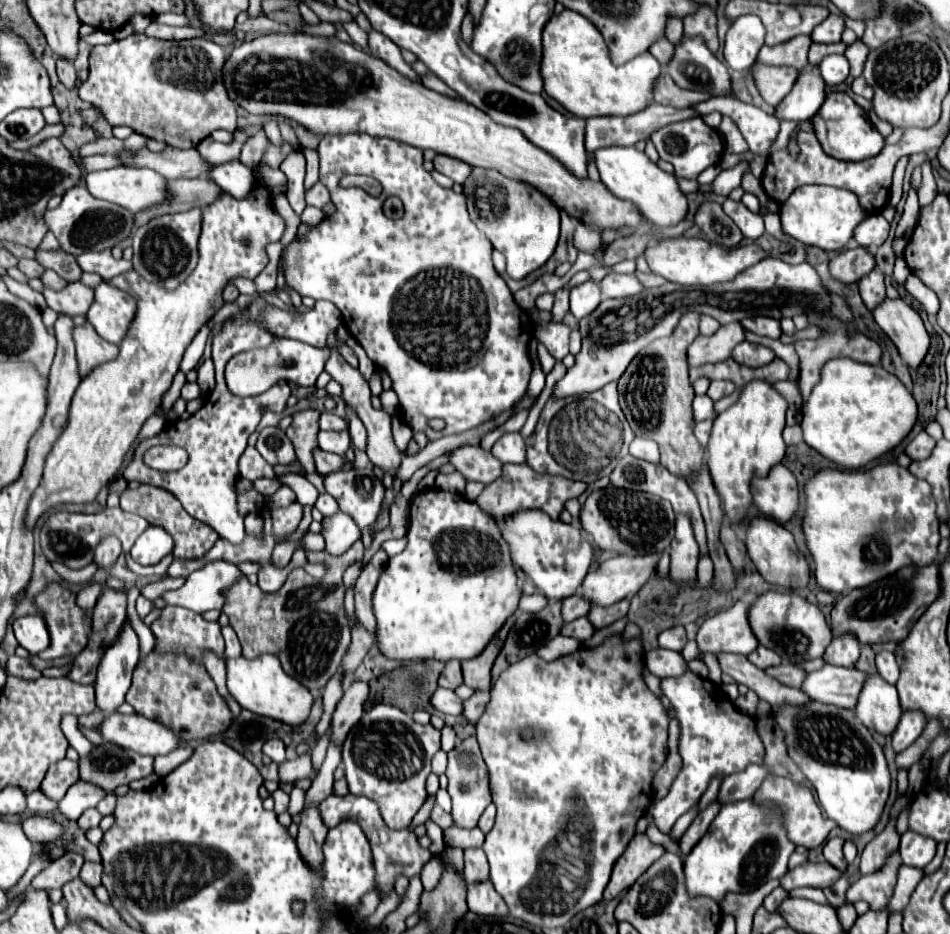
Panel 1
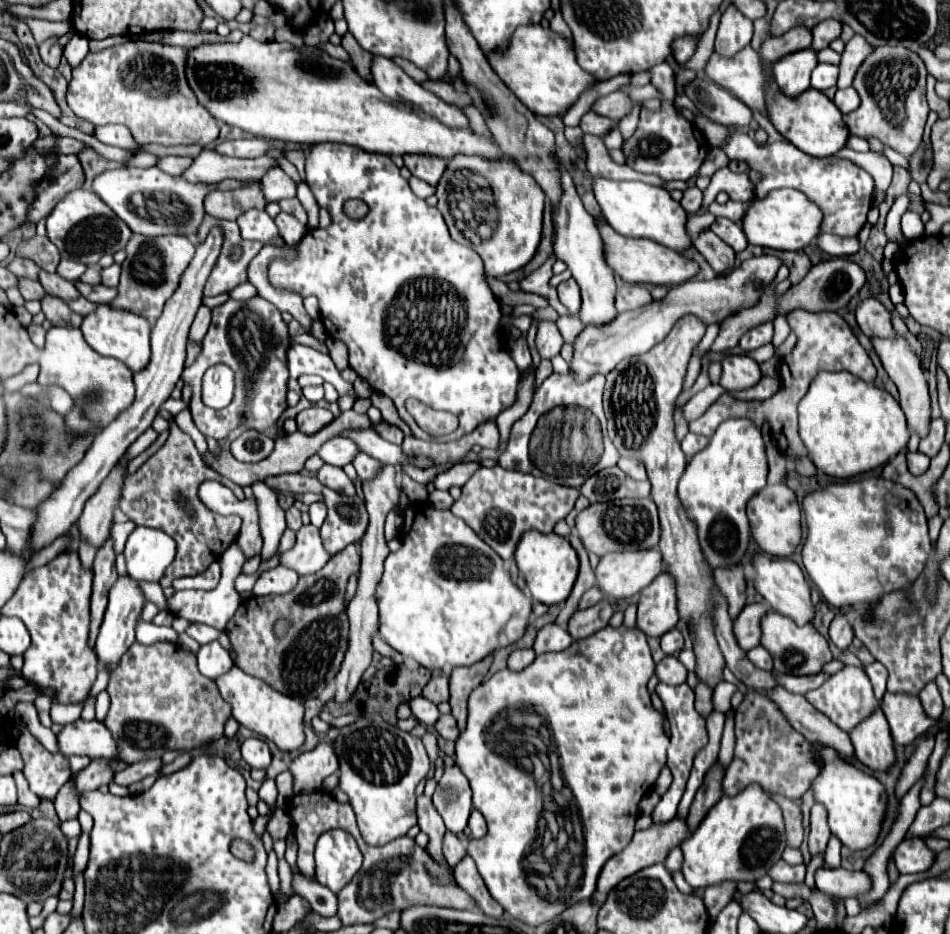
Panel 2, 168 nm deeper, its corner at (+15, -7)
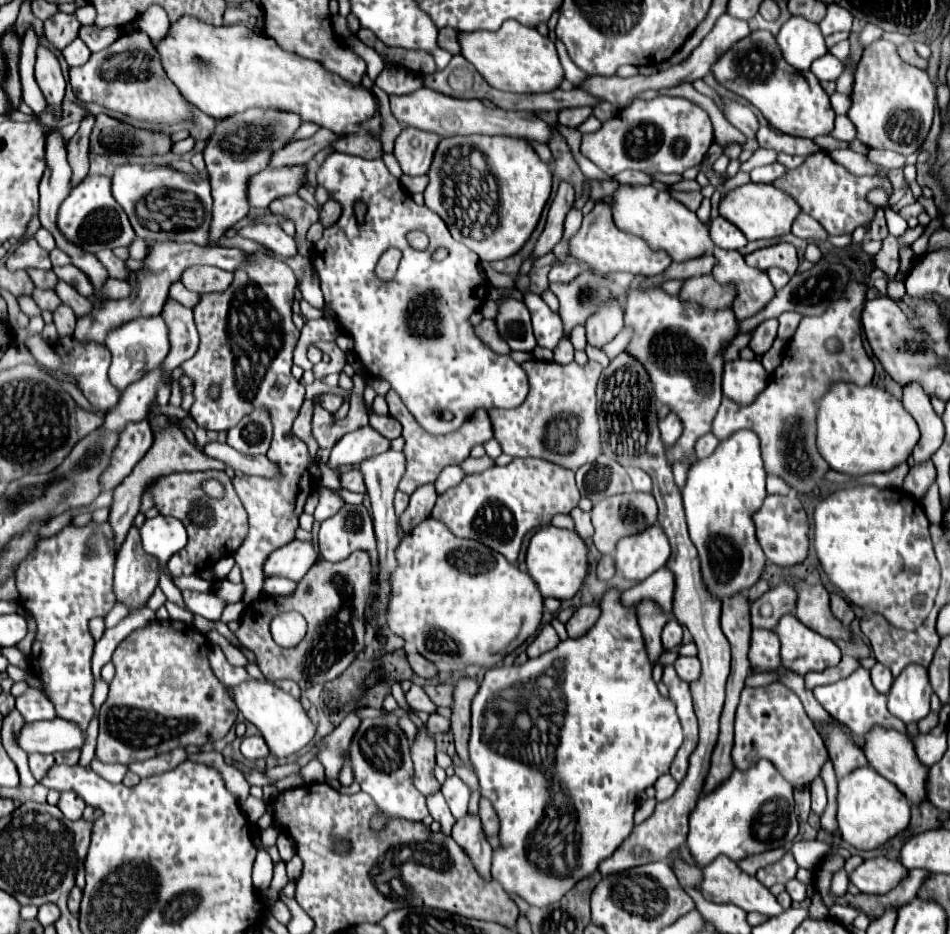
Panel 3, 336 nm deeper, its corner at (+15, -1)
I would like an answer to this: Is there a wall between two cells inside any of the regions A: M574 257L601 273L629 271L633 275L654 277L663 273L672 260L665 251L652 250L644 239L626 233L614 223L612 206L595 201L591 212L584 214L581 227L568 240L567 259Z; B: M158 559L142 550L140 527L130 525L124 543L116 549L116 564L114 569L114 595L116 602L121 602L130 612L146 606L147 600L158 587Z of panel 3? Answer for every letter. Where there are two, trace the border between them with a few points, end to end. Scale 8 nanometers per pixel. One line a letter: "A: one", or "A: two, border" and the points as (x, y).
A: one
B: one

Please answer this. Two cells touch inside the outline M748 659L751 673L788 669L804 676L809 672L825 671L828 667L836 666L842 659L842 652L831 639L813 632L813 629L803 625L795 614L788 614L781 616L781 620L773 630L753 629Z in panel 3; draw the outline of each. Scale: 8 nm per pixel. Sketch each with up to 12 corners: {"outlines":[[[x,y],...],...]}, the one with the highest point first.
{"outlines":[[[782,615],[782,669],[804,676],[842,659],[835,642]],[[754,628],[751,673],[781,671],[779,636]]]}

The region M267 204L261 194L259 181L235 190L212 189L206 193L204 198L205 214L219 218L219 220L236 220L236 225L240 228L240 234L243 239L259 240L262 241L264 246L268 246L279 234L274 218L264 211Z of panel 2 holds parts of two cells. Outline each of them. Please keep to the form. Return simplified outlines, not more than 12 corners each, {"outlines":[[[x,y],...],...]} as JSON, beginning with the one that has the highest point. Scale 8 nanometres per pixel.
{"outlines":[[[260,182],[235,190],[212,189],[205,214],[236,220],[268,203]],[[251,208],[236,217],[243,239],[268,246],[279,234],[274,218]]]}

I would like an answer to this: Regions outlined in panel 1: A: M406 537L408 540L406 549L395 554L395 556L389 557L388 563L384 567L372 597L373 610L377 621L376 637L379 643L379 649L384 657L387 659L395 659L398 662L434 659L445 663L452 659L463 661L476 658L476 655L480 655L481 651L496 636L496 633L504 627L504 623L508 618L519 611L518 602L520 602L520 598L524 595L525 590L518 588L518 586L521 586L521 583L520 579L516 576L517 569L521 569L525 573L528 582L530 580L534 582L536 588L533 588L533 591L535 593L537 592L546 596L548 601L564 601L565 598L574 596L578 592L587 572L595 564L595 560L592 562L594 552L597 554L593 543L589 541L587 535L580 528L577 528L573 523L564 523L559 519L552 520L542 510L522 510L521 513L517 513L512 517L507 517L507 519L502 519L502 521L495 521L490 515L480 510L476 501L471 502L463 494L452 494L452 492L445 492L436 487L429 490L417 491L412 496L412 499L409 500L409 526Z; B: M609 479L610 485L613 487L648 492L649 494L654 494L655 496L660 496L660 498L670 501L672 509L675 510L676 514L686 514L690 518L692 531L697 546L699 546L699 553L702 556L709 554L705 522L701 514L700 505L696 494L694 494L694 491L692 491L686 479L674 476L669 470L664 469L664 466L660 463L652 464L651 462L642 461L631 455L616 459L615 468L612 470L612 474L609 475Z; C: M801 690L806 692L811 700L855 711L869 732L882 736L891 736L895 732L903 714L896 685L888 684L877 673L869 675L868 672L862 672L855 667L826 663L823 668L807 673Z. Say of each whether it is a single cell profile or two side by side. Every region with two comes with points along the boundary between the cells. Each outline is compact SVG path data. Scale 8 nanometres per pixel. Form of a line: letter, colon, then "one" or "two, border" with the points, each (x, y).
A: two, border (497, 521), (503, 538), (509, 547), (511, 560), (517, 568)
B: one
C: two, border (869, 675), (859, 691), (855, 710)

